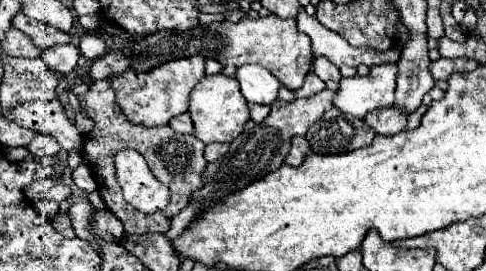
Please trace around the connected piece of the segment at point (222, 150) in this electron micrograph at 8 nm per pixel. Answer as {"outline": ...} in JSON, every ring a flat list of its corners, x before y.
{"outline":[[207,144,207,148,205,148,205,160,207,162,219,160,219,156,227,154,227,148,229,148,229,144]]}

